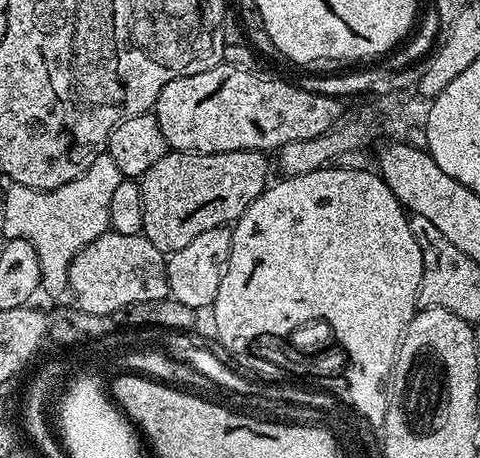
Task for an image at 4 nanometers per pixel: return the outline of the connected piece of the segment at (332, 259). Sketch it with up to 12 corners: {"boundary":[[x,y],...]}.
{"boundary":[[373,170],[279,178],[233,224],[217,342],[326,315],[386,422],[422,254]]}

